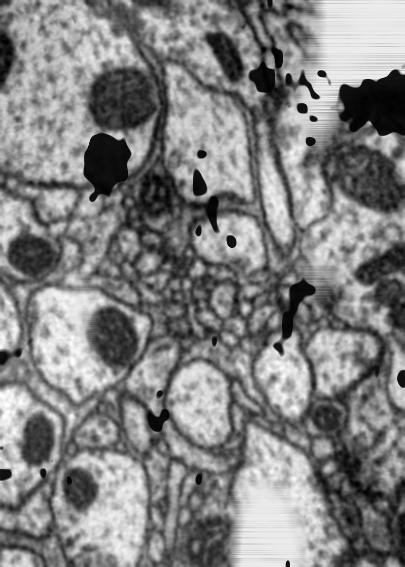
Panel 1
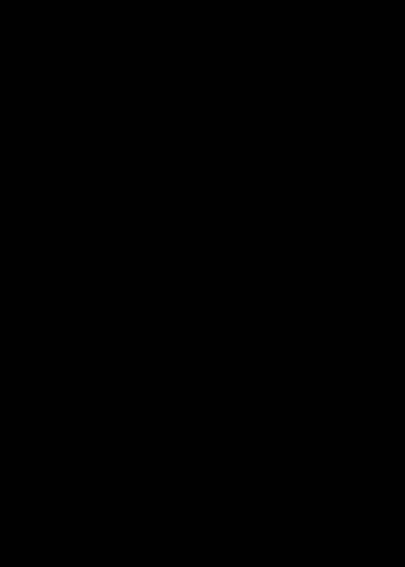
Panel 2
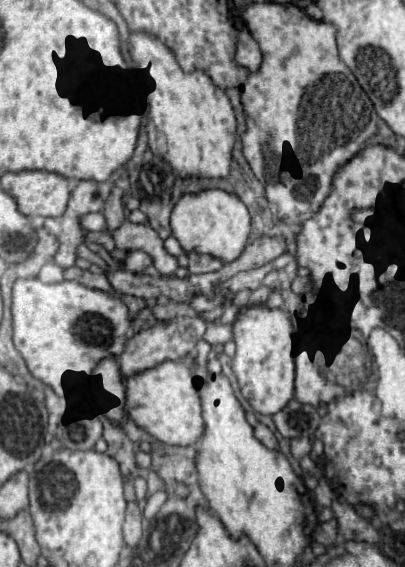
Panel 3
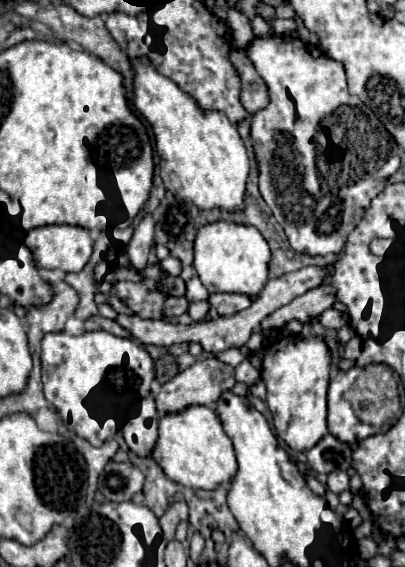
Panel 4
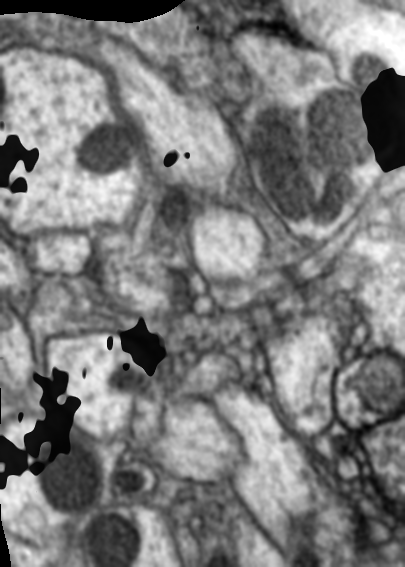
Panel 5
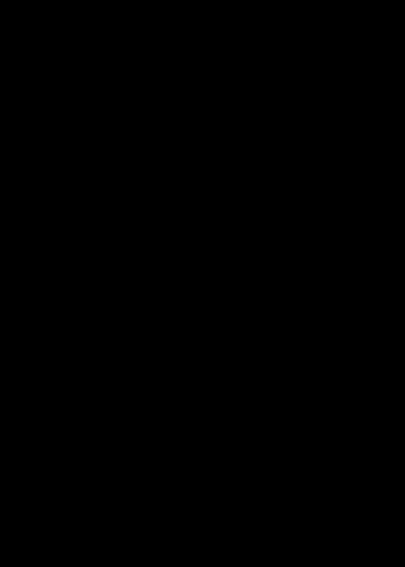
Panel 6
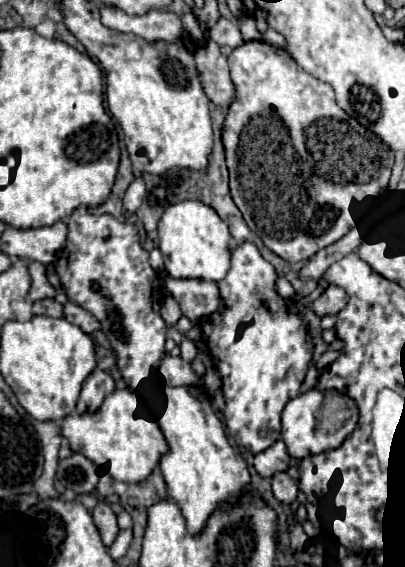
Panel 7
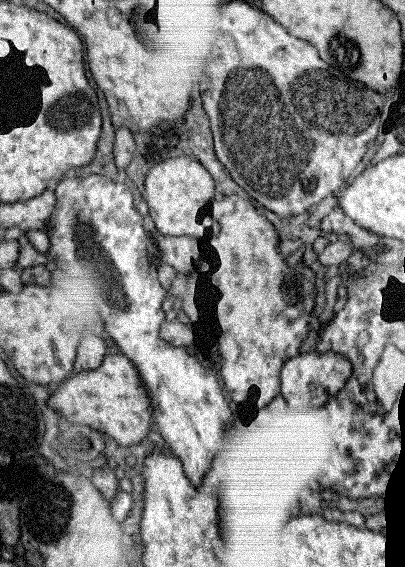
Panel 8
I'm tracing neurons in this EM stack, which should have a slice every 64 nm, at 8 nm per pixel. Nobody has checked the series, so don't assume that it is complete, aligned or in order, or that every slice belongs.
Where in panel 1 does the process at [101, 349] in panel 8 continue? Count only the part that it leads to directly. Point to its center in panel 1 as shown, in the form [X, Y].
[134, 415]

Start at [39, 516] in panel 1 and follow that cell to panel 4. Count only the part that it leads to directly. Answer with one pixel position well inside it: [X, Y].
[45, 556]

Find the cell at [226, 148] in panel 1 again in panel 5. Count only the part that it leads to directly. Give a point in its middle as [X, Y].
[188, 143]

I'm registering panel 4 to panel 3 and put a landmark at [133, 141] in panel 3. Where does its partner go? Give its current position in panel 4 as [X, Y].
[152, 190]

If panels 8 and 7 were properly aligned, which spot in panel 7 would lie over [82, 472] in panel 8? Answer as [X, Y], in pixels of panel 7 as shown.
[79, 504]

